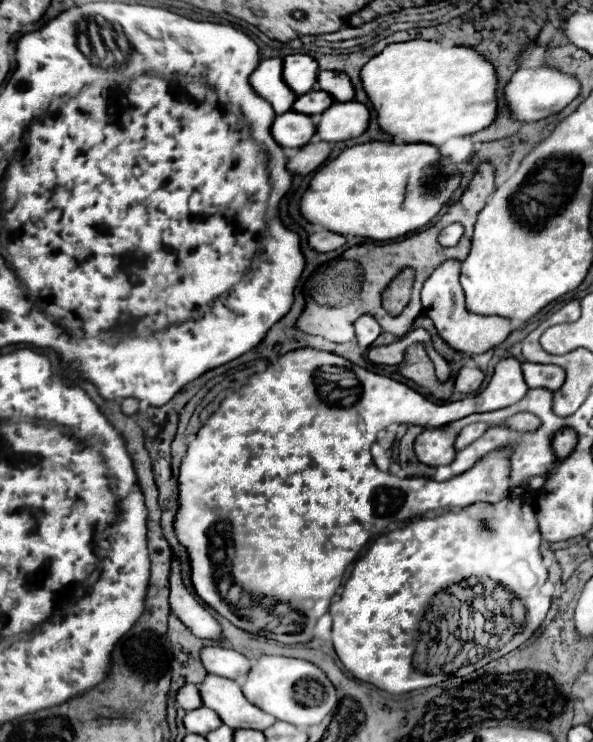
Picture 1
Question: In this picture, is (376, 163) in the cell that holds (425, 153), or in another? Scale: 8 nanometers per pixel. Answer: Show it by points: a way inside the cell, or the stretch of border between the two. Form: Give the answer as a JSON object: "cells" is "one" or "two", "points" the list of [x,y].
{"cells":"one","points":[[399,160]]}

